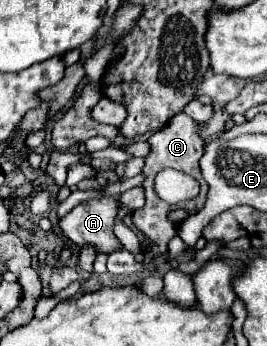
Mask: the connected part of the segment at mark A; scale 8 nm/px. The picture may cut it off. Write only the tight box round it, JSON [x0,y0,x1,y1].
[60,196,122,254]

